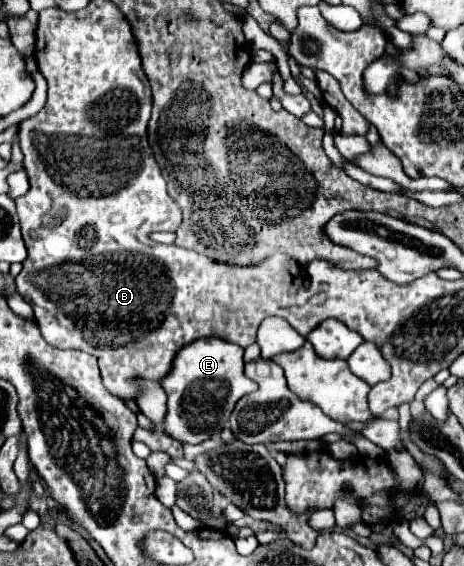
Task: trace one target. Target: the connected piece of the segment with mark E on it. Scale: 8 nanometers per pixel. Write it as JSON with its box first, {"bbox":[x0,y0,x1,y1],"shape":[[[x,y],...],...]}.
{"bbox":[161,338,257,444],"shape":[[[201,338],[185,344],[177,356],[173,358],[173,366],[167,376],[161,380],[161,386],[167,394],[167,416],[165,416],[165,432],[183,442],[183,444],[201,444],[205,442],[215,430],[223,430],[229,422],[229,416],[237,404],[237,400],[245,394],[257,390],[257,384],[243,374],[243,348],[233,346],[221,338]]]}

